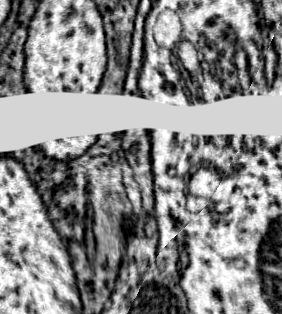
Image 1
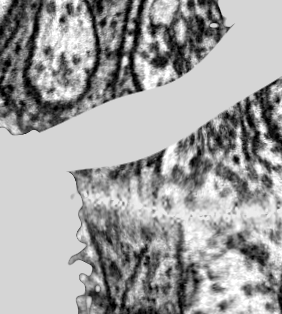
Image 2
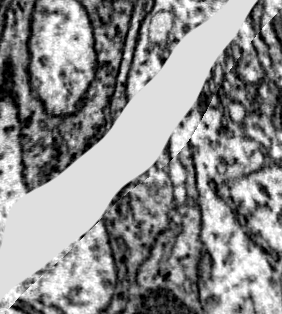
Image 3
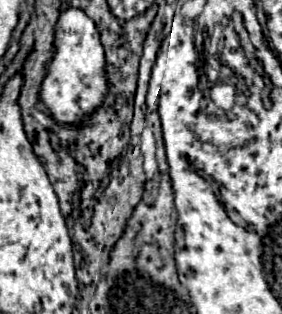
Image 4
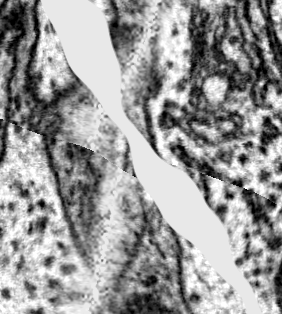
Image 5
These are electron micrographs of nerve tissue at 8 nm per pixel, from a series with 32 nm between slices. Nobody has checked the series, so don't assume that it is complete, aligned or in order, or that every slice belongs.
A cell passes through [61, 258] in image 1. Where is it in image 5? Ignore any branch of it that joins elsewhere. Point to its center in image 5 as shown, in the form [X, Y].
[11, 254]

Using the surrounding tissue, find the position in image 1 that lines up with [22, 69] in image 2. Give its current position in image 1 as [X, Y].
[22, 72]

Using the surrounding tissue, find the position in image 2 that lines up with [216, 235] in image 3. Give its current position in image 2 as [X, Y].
[201, 255]

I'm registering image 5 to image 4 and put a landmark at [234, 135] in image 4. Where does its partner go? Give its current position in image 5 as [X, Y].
[224, 129]

